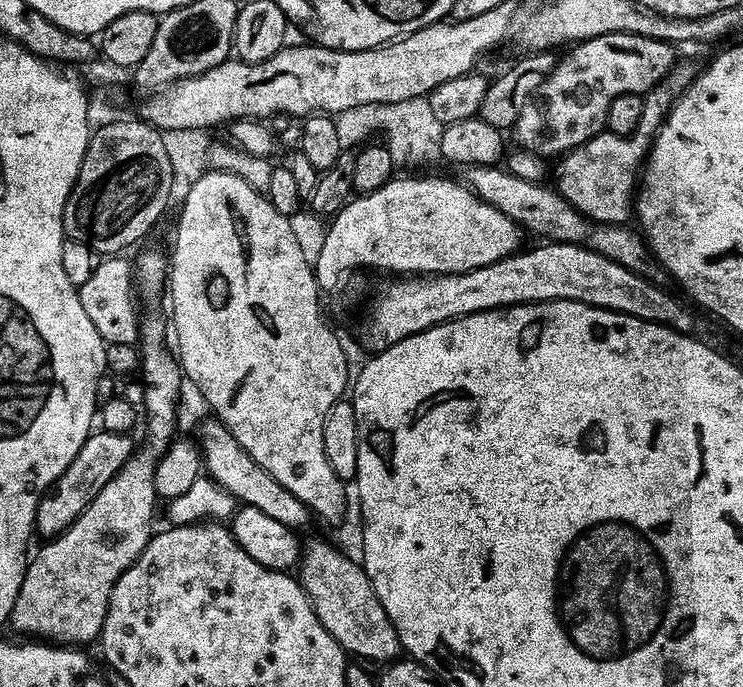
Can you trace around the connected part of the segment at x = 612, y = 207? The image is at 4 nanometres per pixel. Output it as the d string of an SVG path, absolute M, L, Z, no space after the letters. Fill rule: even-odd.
M677 63L666 79L655 84L648 92L643 93L642 118L638 118L638 126L628 136L619 136L607 130L591 136L585 144L571 148L559 157L556 168L554 187L560 196L579 210L589 220L598 224L627 225L634 216L634 193L638 187L638 173L652 147L652 140L672 101L692 83L698 71L697 65Z

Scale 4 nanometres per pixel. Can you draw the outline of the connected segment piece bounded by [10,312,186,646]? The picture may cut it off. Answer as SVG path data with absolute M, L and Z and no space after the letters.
M152 312L143 317L140 321L140 339L138 341L138 351L140 353L140 366L138 369L139 379L144 381L144 403L142 405L142 428L144 424L144 441L139 441L138 447L129 456L127 462L123 464L118 470L118 474L114 474L114 478L110 478L110 482L106 482L106 486L102 486L102 490L98 494L98 498L94 498L94 502L90 502L86 506L86 510L82 510L82 514L73 520L72 525L66 529L66 531L60 533L59 536L49 539L44 542L44 545L40 549L35 549L34 555L29 559L28 569L24 572L22 578L22 590L18 590L18 598L14 602L14 610L10 617L11 627L16 627L20 634L27 634L32 638L43 638L48 642L55 642L61 646L88 646L88 644L99 637L102 626L104 625L104 619L106 618L106 610L108 609L108 603L110 602L110 594L114 590L114 582L118 582L118 578L124 573L132 563L138 558L138 554L142 554L142 550L146 550L148 545L148 539L154 535L154 527L152 528L152 511L155 510L156 504L158 504L158 497L155 492L154 474L156 464L161 458L163 458L164 452L171 446L176 432L176 407L180 404L180 387L185 387L186 377L184 369L180 367L179 359L174 355L173 349L164 345L164 328L166 332L166 320L159 316L158 313Z

